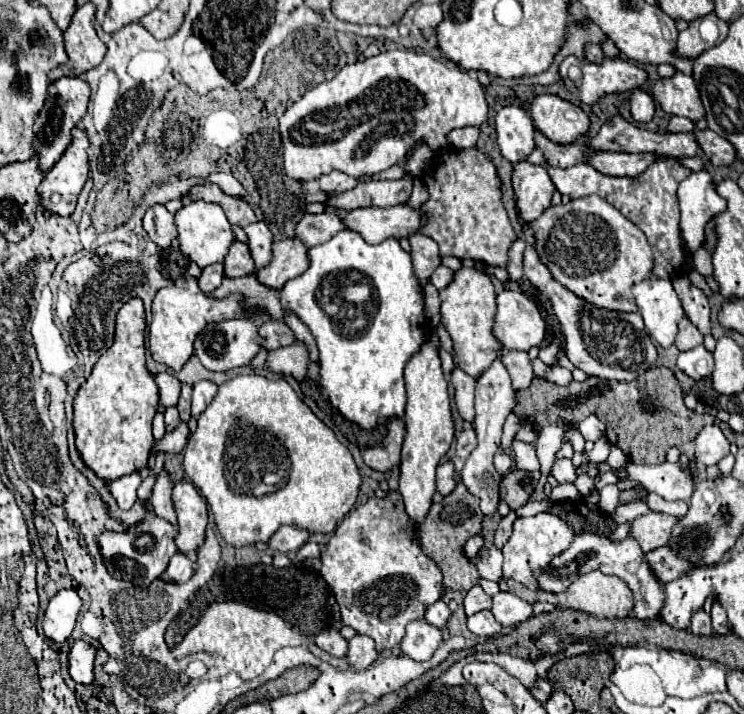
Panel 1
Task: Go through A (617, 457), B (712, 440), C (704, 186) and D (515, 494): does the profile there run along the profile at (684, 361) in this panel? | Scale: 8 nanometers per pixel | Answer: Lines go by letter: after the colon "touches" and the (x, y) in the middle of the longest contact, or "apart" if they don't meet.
A: apart
B: apart
C: apart
D: apart

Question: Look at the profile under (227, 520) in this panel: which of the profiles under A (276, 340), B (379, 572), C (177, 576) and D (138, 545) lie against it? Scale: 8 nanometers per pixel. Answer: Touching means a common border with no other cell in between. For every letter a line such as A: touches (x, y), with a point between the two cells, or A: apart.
A: apart
B: touches (343, 518)
C: apart
D: apart

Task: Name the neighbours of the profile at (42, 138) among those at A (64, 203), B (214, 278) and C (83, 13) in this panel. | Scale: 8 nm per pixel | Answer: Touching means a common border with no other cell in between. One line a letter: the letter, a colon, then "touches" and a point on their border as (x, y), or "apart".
A: touches (66, 148)
B: apart
C: touches (71, 75)

